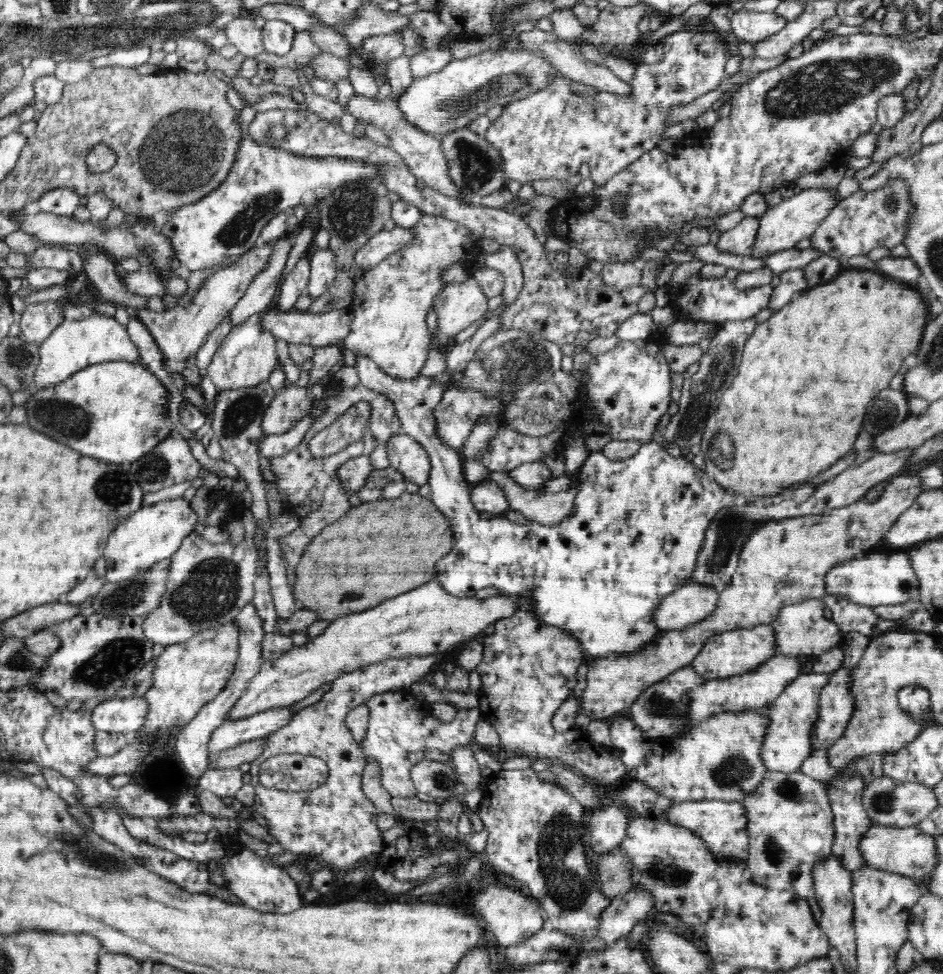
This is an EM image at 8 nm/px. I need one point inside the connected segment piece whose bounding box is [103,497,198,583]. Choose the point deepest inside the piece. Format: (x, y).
(151, 534)

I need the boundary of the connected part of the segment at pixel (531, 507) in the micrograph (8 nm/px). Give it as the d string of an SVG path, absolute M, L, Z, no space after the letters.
M491 471L489 481L498 484L506 491L511 510L518 510L528 521L552 526L566 518L572 511L577 496L577 475L573 476L572 486L558 494L540 494L537 490L524 489L519 486L508 472Z

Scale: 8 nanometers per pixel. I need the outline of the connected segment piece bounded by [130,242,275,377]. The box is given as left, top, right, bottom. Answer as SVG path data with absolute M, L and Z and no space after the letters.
M259 243L229 267L223 268L211 274L201 284L195 295L185 306L176 305L171 309L162 312L155 312L151 309L133 308L133 311L140 322L146 325L151 335L158 343L162 352L164 369L169 374L179 374L184 370L185 364L196 356L200 347L206 342L209 334L224 320L237 302L242 298L246 288L252 284L252 280L266 268L266 262L270 260L270 254L274 250L274 243Z

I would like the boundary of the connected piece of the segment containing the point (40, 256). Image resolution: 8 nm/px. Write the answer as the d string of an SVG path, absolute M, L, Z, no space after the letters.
M47 245L36 248L27 254L28 268L55 268L71 272L71 277L81 272L82 261L75 251L62 248L50 248Z

